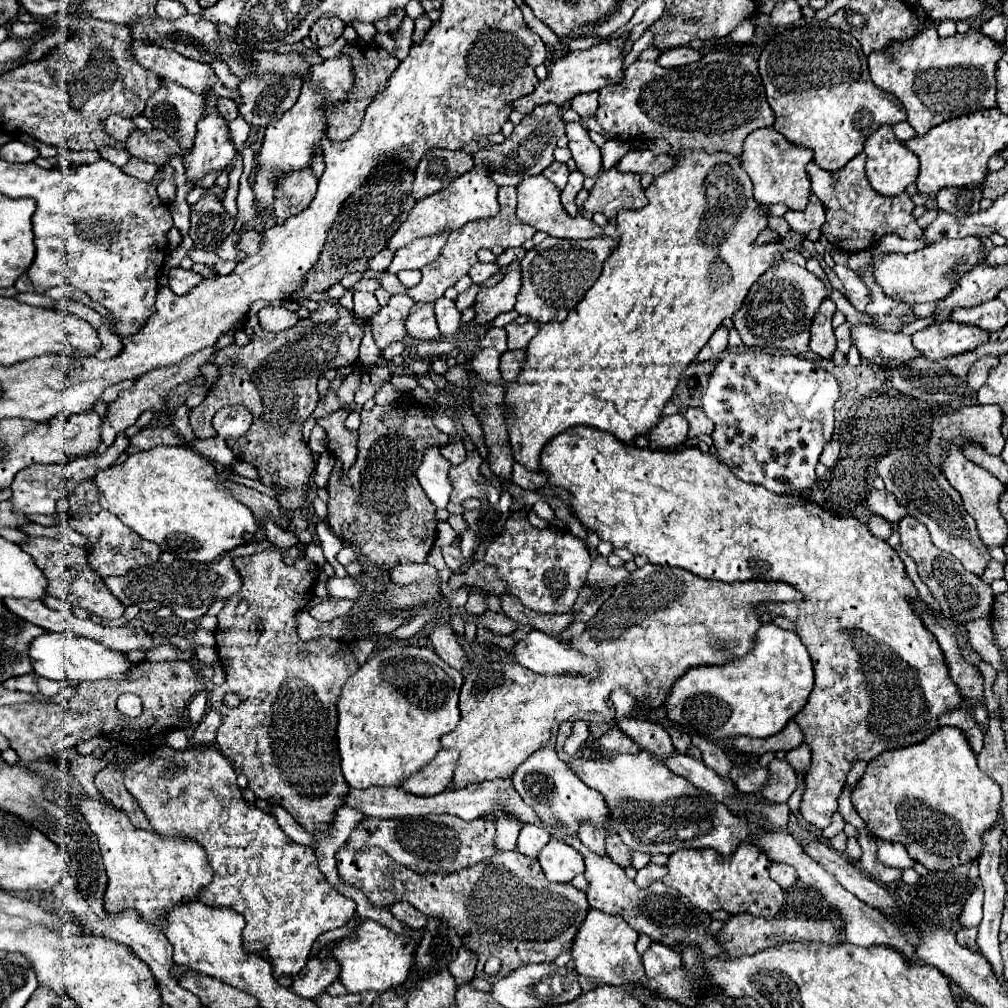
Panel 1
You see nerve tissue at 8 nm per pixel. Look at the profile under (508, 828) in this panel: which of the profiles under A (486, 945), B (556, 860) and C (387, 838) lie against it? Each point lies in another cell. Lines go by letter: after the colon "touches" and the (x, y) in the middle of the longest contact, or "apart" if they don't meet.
A: touches (506, 850)
B: apart
C: touches (495, 831)

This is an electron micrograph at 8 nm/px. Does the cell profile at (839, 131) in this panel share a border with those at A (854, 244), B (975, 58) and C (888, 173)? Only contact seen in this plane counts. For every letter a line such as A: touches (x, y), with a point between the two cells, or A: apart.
A: touches (835, 169)
B: touches (884, 90)
C: touches (875, 131)

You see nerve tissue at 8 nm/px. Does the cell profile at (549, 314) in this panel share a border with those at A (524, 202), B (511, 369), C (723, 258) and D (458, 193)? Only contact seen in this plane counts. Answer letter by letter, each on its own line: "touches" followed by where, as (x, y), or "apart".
A: touches (574, 238)
B: apart
C: touches (586, 290)
D: apart

